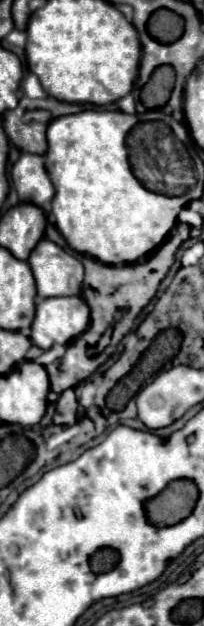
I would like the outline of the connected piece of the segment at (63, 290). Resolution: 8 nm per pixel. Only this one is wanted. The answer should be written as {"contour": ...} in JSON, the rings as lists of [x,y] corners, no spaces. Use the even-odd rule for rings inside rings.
{"contour":[[[46,237],[40,239],[28,257],[28,263],[36,279],[38,297],[80,295],[84,267],[74,255],[58,247],[54,241]]]}

